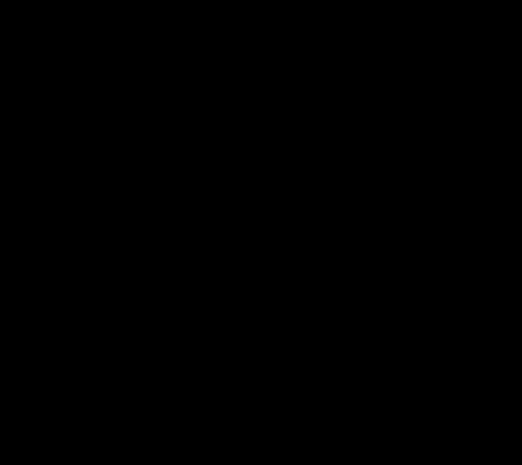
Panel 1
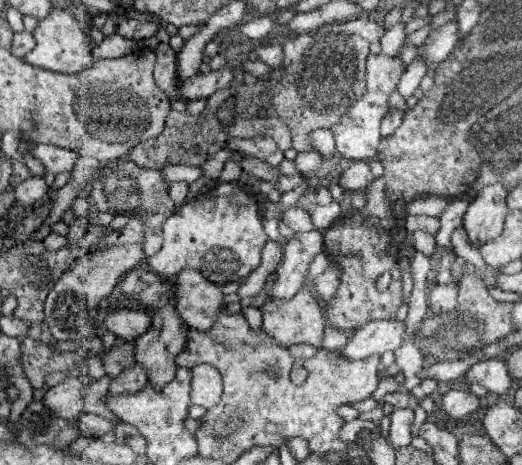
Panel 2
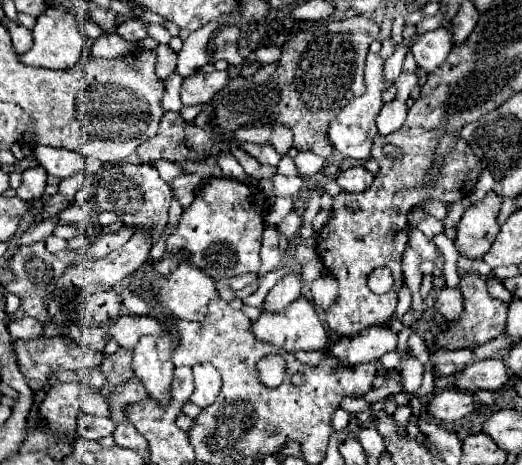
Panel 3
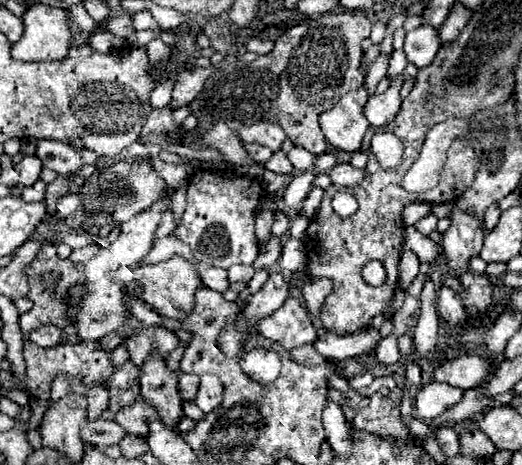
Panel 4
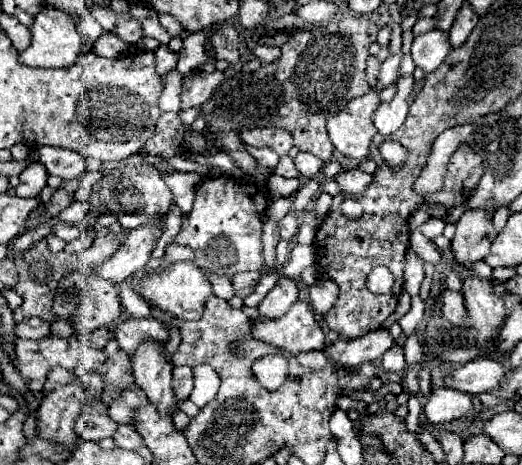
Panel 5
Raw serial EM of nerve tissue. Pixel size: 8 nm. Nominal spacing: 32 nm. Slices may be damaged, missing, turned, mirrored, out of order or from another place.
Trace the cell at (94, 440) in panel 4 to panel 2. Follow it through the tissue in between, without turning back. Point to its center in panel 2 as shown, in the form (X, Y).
(92, 426)

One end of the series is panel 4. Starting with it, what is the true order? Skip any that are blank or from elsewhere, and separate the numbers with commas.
4, 5, 3, 2

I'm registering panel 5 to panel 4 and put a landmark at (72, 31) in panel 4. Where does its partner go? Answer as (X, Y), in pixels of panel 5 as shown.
(79, 37)

